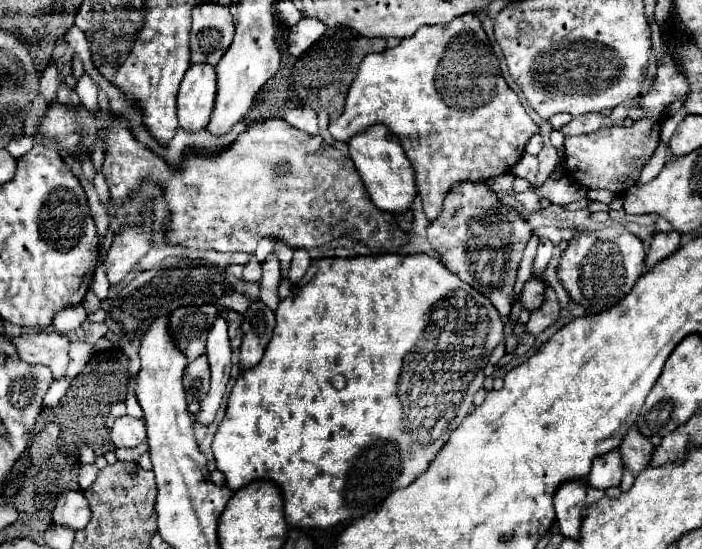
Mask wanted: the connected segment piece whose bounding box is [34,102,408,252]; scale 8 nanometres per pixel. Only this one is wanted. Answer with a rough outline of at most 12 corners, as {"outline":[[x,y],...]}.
{"outline":[[50,104],[34,138],[104,140],[114,204],[158,184],[164,242],[254,252],[408,242],[350,158],[280,118],[178,168],[124,116]]}

